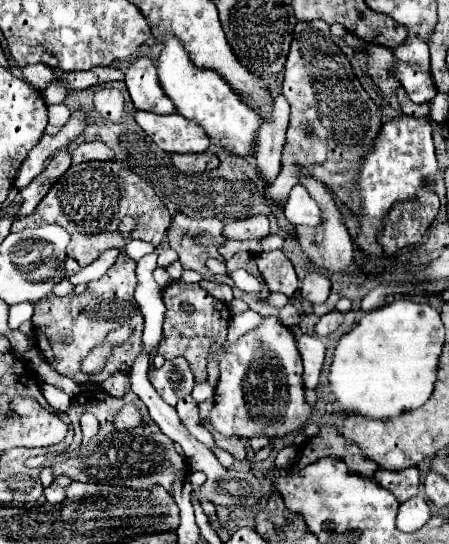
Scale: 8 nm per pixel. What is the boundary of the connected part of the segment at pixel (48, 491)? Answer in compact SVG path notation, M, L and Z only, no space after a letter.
M60 475L60 477L56 477L56 479L52 481L52 485L44 489L44 495L46 495L48 503L56 505L56 503L64 501L64 487L66 487L66 485L70 485L70 479L68 479L66 475Z

